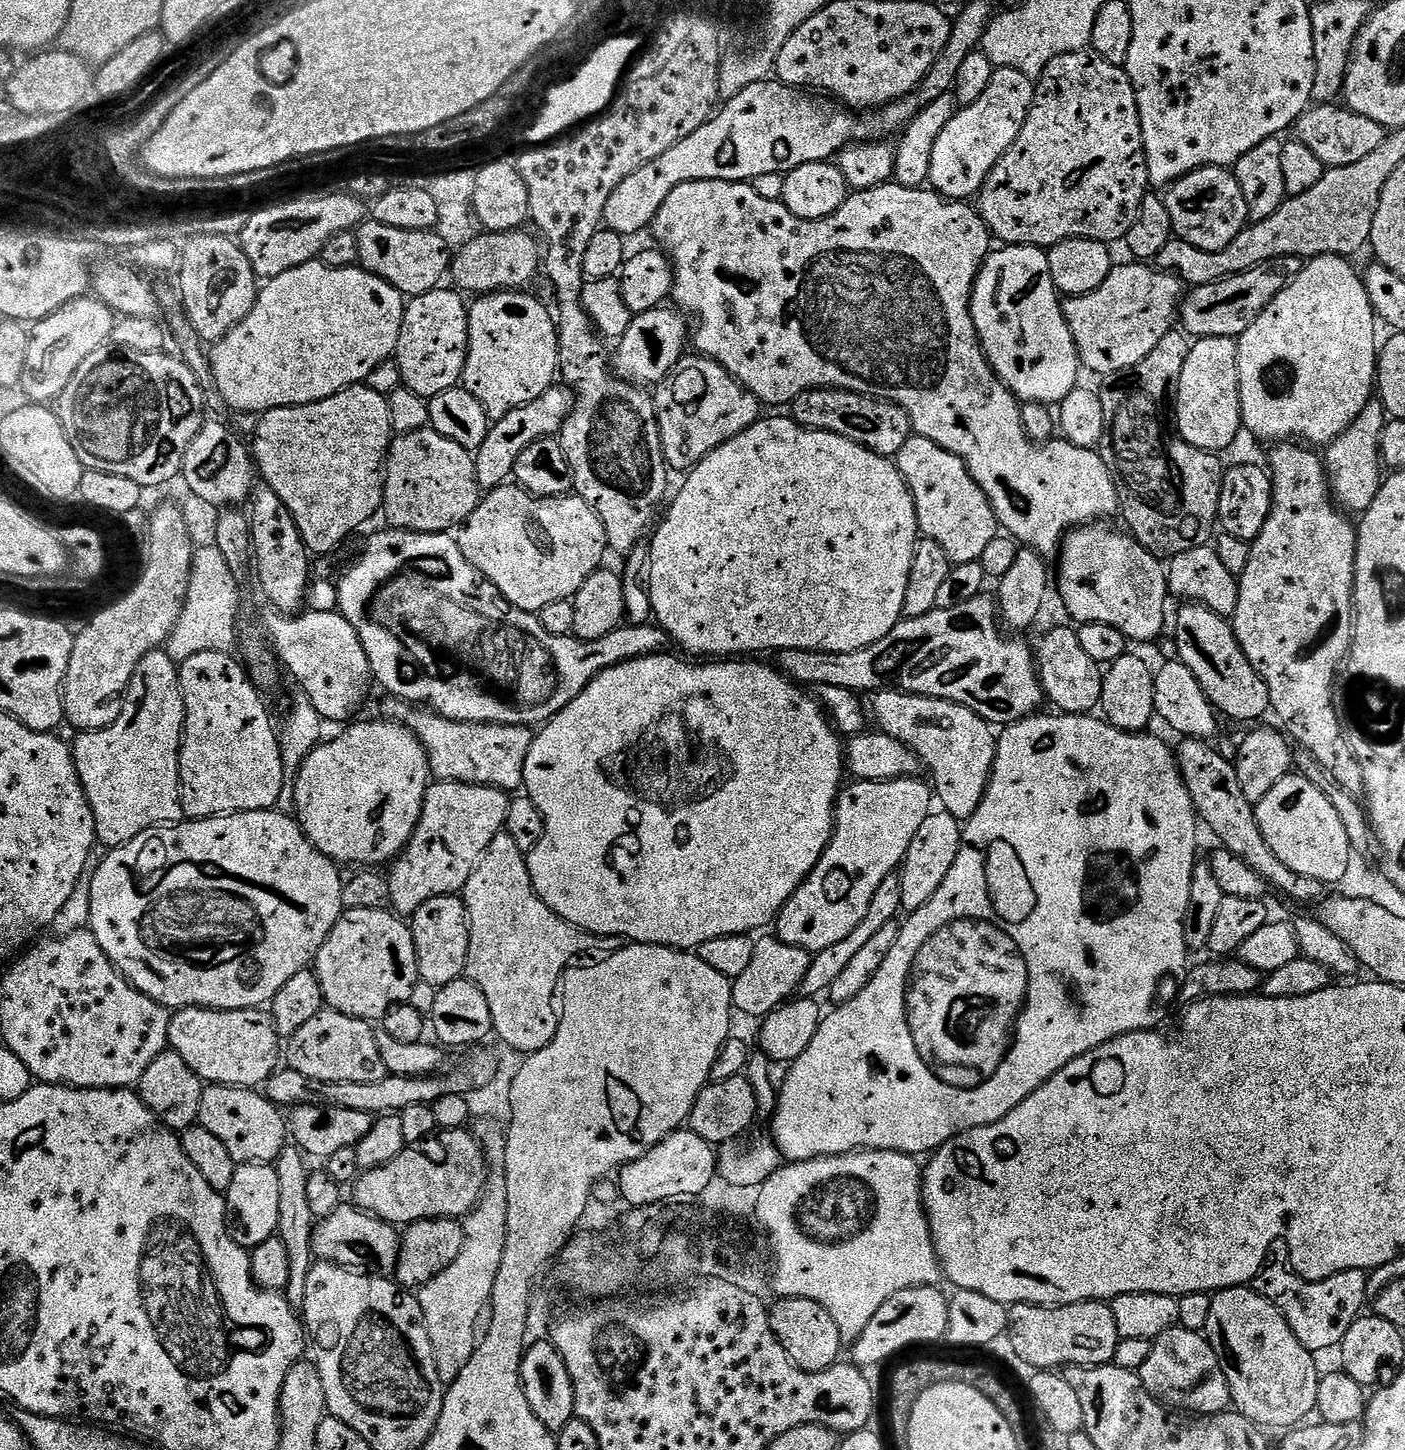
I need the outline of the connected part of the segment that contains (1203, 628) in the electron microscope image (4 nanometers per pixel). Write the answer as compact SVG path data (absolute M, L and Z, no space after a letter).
M1188 602L1183 606L1176 620L1178 660L1194 672L1217 713L1226 714L1232 720L1256 720L1269 715L1270 690L1254 670L1250 658L1246 658L1231 623L1204 604Z

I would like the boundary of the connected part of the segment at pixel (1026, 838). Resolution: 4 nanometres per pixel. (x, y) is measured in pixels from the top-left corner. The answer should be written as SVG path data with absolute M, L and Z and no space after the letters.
M1055 714L1056 716L1027 716L1016 724L1007 725L999 733L997 745L997 760L995 767L992 768L992 781L984 795L984 801L974 813L971 820L963 825L964 846L960 849L958 858L938 894L930 898L914 913L907 917L908 921L902 924L900 936L896 940L895 946L890 950L890 954L882 962L878 974L854 998L846 1004L833 1007L832 1013L825 1015L820 1022L818 1034L814 1036L814 1042L794 1061L791 1061L788 1077L778 1088L777 1110L774 1114L774 1124L772 1126L771 1139L777 1148L780 1149L781 1157L785 1161L795 1162L797 1160L813 1160L823 1156L841 1156L847 1152L859 1152L861 1150L871 1150L874 1152L905 1152L907 1156L923 1157L923 1152L927 1154L935 1153L936 1149L942 1147L946 1142L950 1142L955 1136L961 1136L964 1132L969 1132L982 1126L996 1124L1010 1110L1014 1110L1023 1100L1030 1098L1034 1090L1038 1090L1058 1070L1065 1068L1076 1058L1086 1054L1110 1042L1119 1036L1125 1036L1131 1032L1147 1032L1155 1029L1156 1024L1156 995L1159 994L1164 1000L1176 1000L1182 987L1182 981L1190 971L1188 964L1188 948L1190 941L1188 938L1188 914L1192 911L1192 879L1194 870L1198 863L1196 857L1196 824L1198 825L1198 813L1196 802L1192 799L1192 790L1188 787L1180 766L1177 753L1164 740L1159 740L1156 736L1148 736L1147 731L1124 732L1120 728L1108 723L1107 719L1101 718L1096 714Z

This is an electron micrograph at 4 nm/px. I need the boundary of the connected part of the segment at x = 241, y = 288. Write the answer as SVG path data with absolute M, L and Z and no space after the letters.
M202 234L191 237L186 244L178 282L183 309L204 342L219 342L254 310L258 295L256 271L233 237Z

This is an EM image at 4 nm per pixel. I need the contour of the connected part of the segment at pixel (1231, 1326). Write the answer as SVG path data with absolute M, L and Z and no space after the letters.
M1252 1286L1227 1288L1226 1291L1217 1292L1212 1296L1212 1324L1220 1335L1219 1351L1230 1365L1227 1373L1228 1384L1232 1387L1232 1404L1243 1415L1249 1416L1255 1424L1268 1430L1271 1428L1291 1430L1303 1425L1311 1417L1308 1415L1317 1411L1322 1372L1316 1369L1316 1360L1312 1357L1315 1355L1298 1339L1288 1324L1288 1319L1280 1313L1277 1304L1267 1300Z

